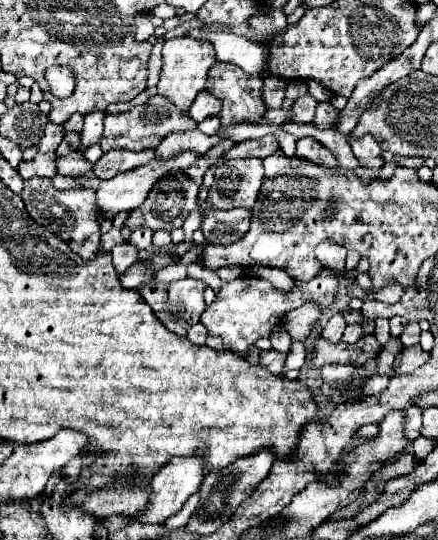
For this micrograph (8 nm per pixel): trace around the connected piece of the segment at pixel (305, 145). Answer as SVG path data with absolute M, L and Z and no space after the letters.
M303 137L297 141L297 157L299 159L307 159L307 161L313 161L313 163L325 163L325 165L331 165L327 169L337 169L339 163L337 159L333 157L331 151L327 151L319 141L315 141L313 137Z

